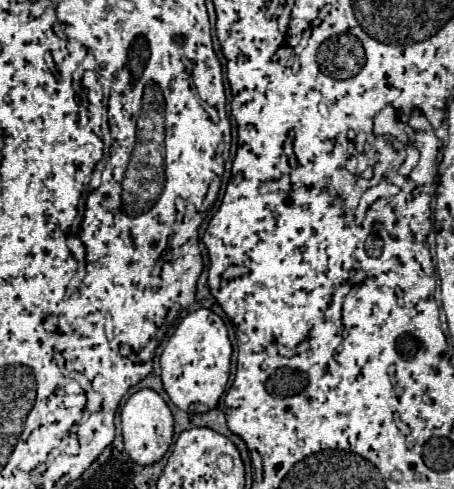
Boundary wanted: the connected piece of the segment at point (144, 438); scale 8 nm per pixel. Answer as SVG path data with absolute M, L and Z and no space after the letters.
M150 388L138 390L126 400L126 404L122 406L122 412L120 412L120 426L122 426L124 450L130 454L130 458L136 464L144 466L144 464L158 462L172 444L172 436L174 436L172 412L170 412L168 404L164 402L164 398Z

